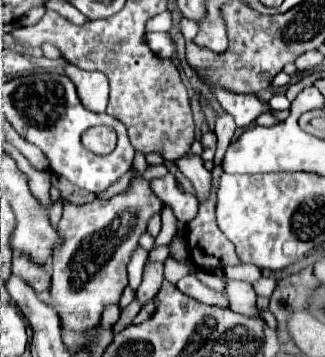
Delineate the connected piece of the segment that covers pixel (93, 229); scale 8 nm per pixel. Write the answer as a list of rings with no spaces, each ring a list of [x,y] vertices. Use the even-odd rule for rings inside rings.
[[[134,177],[126,193],[108,201],[94,199],[84,205],[62,199],[64,215],[58,223],[60,243],[54,247],[52,263],[52,309],[62,319],[66,331],[88,331],[98,325],[108,305],[118,305],[128,285],[126,265],[130,253],[138,245],[138,237],[146,231],[146,221],[162,209],[162,201],[152,193],[142,177]]]

